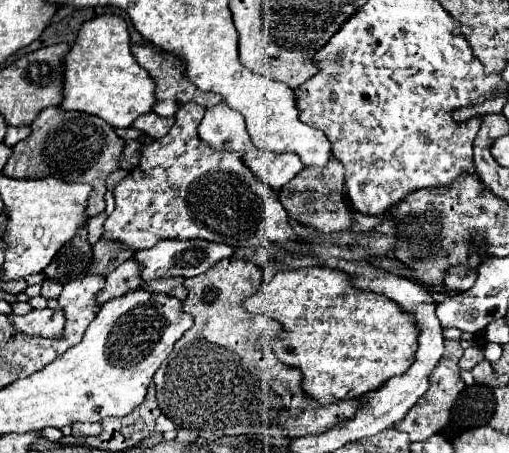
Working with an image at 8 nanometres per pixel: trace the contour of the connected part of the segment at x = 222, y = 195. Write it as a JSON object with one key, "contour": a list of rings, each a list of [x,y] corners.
{"contour":[[[195,102],[183,104],[175,112],[175,124],[171,126],[171,130],[163,138],[143,144],[139,148],[141,160],[137,168],[133,168],[129,176],[125,176],[113,190],[115,210],[105,220],[103,238],[115,242],[119,248],[129,250],[151,248],[159,240],[193,240],[193,238],[227,244],[231,248],[299,242],[289,224],[289,214],[281,206],[277,194],[265,182],[261,182],[261,178],[255,178],[255,174],[245,166],[243,154],[213,150],[199,138],[197,126],[203,120],[203,114],[205,114],[203,106]]]}

